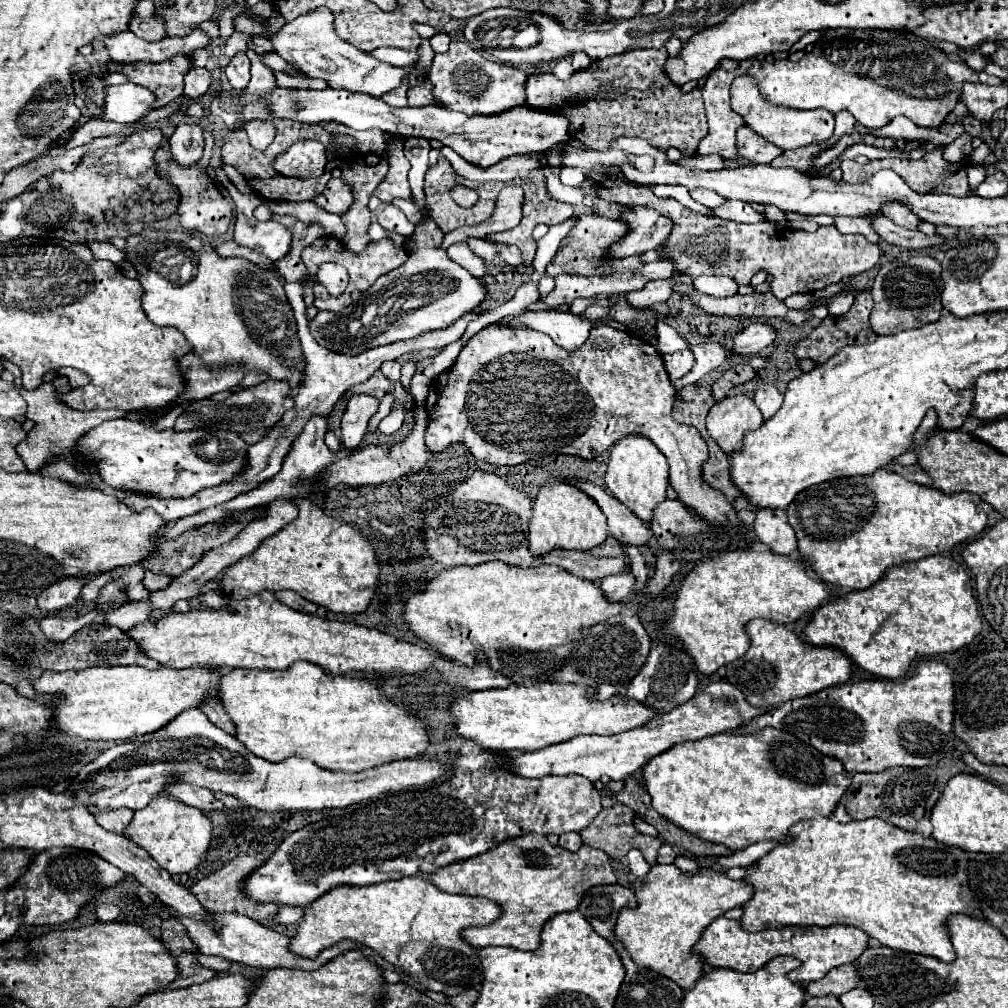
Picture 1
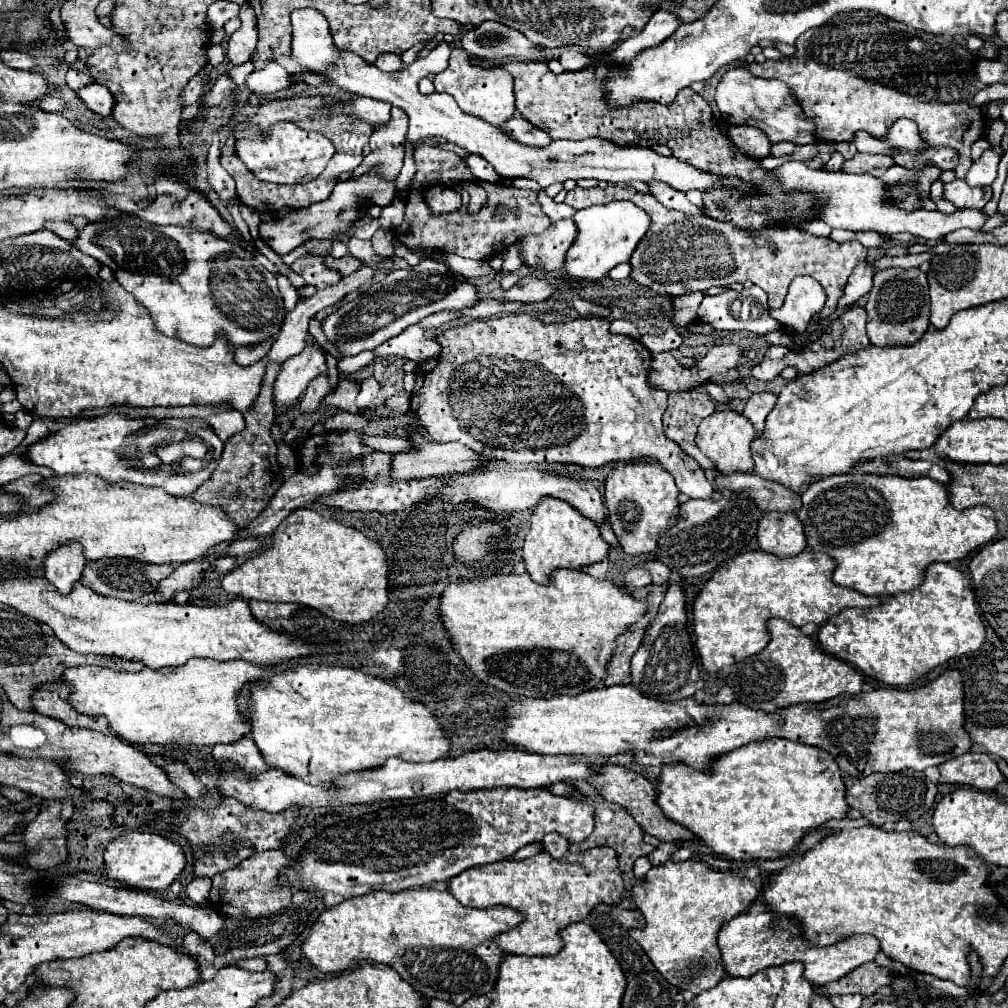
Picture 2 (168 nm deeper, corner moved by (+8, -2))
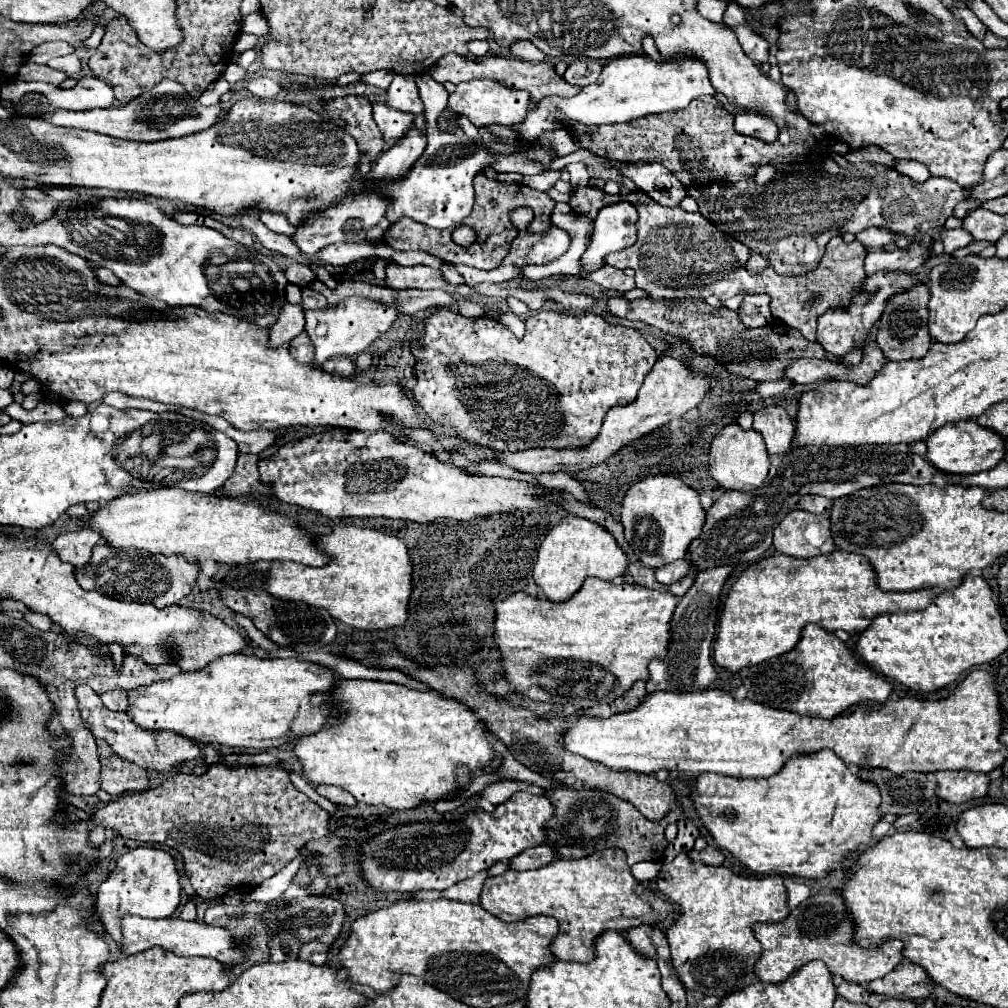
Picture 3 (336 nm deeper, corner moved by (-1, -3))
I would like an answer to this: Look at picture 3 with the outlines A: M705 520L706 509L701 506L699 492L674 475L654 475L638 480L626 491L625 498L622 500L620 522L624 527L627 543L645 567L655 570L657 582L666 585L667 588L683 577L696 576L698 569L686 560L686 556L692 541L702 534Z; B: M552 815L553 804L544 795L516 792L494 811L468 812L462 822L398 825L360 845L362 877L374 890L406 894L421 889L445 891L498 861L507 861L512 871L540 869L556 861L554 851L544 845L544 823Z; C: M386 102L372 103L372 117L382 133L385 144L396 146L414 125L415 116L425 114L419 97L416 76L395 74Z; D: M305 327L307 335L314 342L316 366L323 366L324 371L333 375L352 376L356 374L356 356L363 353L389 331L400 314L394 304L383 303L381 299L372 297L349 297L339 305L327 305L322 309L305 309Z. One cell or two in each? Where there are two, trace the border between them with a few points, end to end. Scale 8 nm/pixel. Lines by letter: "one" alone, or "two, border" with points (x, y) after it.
A: two, border (685, 560), (678, 559), (668, 562), (655, 570)
B: two, border (543, 844), (528, 846), (507, 861)
C: two, border (385, 104), (393, 109), (410, 112), (414, 116)
D: two, border (354, 357), (351, 355), (330, 357), (322, 365)

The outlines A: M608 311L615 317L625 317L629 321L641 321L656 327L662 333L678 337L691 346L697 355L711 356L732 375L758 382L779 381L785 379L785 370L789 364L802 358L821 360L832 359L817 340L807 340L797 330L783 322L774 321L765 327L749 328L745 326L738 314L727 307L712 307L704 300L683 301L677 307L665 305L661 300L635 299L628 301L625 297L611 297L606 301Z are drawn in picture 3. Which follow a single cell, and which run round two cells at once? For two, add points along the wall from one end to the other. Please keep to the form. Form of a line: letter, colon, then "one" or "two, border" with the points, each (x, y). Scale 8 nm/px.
A: one

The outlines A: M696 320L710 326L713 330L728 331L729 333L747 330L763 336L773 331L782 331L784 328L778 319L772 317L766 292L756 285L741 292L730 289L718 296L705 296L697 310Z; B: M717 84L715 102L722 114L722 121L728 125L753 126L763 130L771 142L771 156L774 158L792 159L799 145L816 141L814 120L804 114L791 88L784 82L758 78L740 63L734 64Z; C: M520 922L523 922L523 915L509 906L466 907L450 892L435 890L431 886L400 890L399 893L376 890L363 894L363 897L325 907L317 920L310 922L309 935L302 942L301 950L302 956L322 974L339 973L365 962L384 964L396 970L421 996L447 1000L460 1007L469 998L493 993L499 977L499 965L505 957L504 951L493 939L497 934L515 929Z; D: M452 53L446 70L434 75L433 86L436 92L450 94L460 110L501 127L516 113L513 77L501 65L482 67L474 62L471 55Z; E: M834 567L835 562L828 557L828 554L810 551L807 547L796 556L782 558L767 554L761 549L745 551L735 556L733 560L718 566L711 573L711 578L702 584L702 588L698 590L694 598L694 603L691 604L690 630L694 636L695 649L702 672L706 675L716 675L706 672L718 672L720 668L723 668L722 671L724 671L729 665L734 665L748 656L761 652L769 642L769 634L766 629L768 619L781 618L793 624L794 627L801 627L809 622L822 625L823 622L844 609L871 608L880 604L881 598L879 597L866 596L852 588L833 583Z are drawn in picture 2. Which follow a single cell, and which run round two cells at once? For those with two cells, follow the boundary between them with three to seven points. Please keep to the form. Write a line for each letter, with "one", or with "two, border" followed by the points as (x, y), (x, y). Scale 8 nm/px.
A: one
B: two, border (771, 144), (786, 140), (798, 145)
C: one
D: one
E: one

